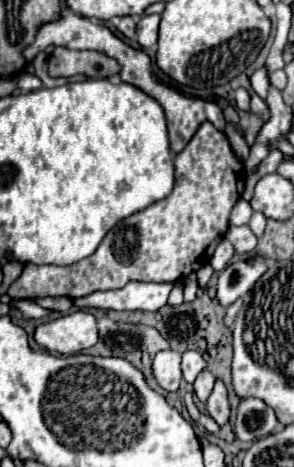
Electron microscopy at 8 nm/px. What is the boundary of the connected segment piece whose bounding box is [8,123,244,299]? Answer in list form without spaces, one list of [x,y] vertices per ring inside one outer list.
[[[202,123],[198,127],[196,135],[188,141],[188,147],[184,147],[184,151],[176,153],[174,177],[176,177],[174,191],[166,199],[120,221],[114,229],[108,231],[108,235],[102,239],[102,243],[94,255],[90,255],[74,265],[64,265],[64,267],[26,263],[22,277],[12,283],[12,287],[8,289],[8,295],[14,299],[60,297],[60,295],[76,299],[76,297],[86,297],[94,291],[120,289],[130,281],[172,283],[172,281],[178,281],[178,279],[198,271],[204,263],[210,261],[216,245],[220,243],[222,235],[226,235],[226,231],[228,231],[230,211],[244,191],[244,165],[232,151],[226,133],[216,131],[216,127],[212,127],[212,123]]]

